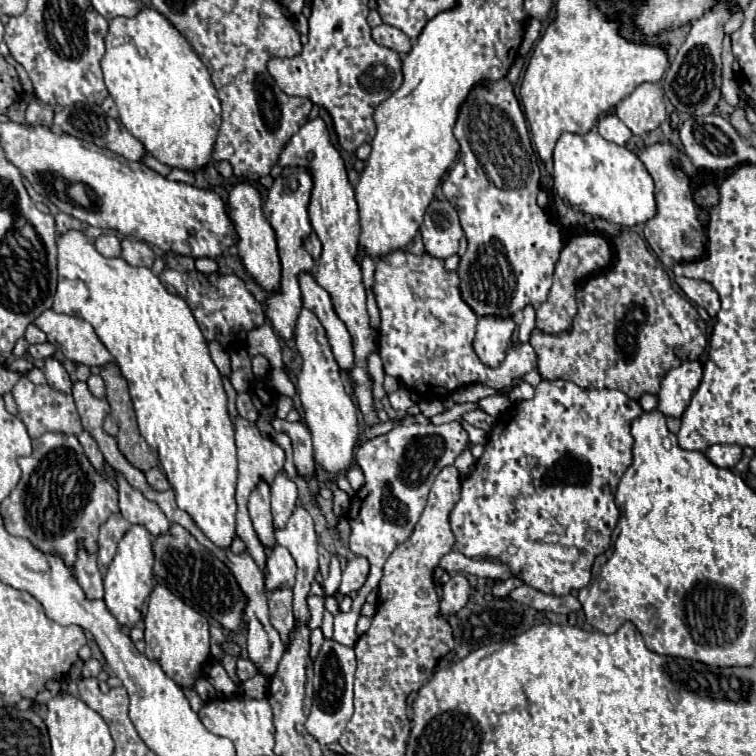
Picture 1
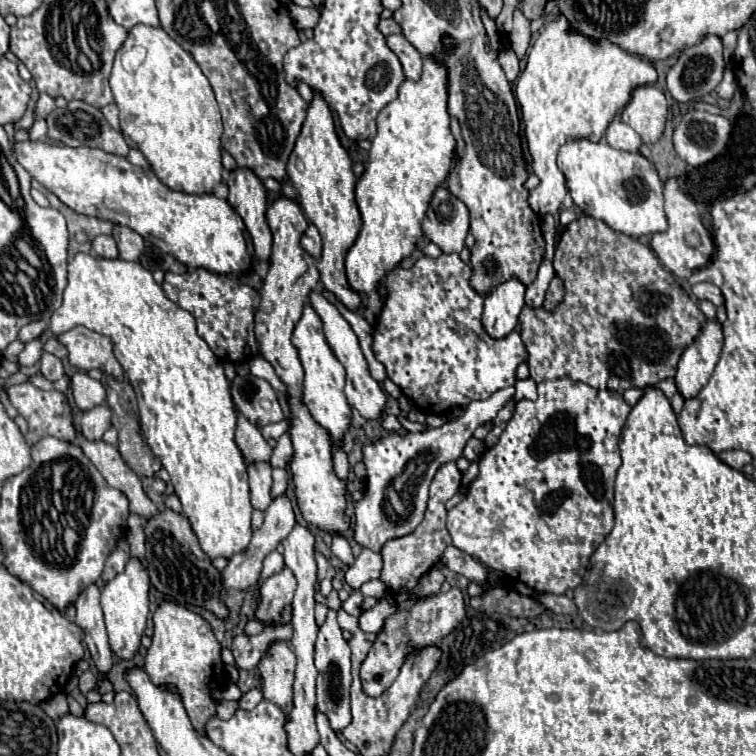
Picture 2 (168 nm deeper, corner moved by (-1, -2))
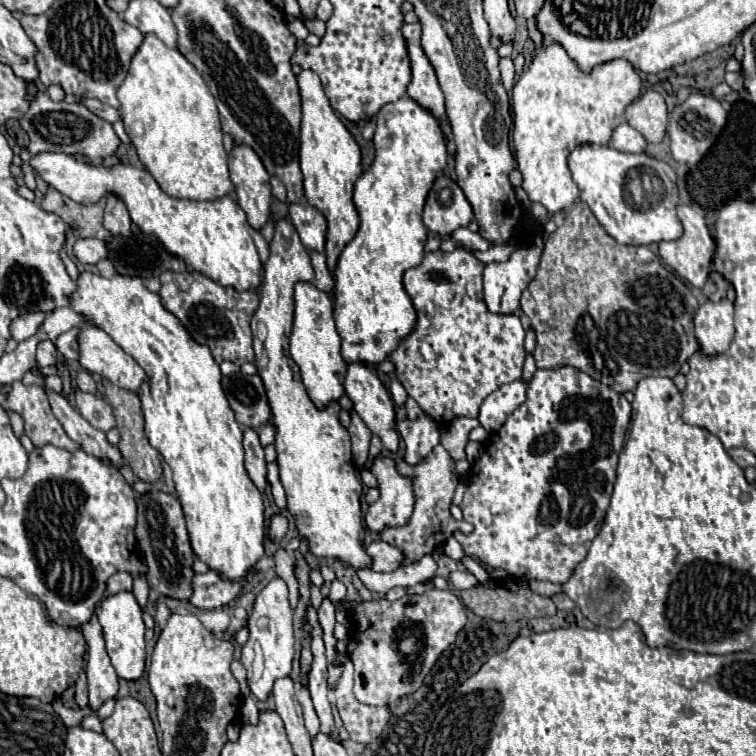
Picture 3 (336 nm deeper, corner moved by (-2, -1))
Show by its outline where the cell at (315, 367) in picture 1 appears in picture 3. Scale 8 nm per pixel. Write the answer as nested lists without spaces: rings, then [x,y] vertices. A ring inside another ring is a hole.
[[[295,283],[295,321],[289,353],[291,359],[299,365],[309,397],[315,401],[315,405],[319,405],[319,409],[327,407],[329,401],[337,401],[345,393],[343,379],[347,365],[341,357],[341,337],[333,321],[333,303],[331,297],[325,291],[317,289],[313,283]]]

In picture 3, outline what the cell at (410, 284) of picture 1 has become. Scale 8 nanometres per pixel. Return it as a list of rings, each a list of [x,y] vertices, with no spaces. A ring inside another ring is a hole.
[[[455,249],[453,253],[433,251],[427,253],[421,265],[407,269],[403,283],[405,291],[413,299],[417,309],[417,325],[409,337],[389,355],[395,363],[395,373],[409,397],[437,423],[449,425],[457,417],[477,417],[477,407],[487,395],[497,391],[501,385],[515,381],[523,373],[525,363],[525,329],[517,315],[491,313],[483,301],[483,263],[477,261],[469,251]]]

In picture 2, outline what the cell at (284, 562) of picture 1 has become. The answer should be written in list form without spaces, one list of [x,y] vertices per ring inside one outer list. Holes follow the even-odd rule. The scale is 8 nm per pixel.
[[[284,566],[278,574],[270,576],[260,586],[260,604],[256,610],[258,620],[278,620],[282,606],[292,602],[296,590],[296,578],[288,566]]]

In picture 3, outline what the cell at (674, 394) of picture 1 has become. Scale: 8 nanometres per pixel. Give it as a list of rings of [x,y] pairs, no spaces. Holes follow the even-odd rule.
[[[723,297],[719,303],[705,301],[695,313],[695,335],[705,353],[723,353],[733,335],[733,303]]]

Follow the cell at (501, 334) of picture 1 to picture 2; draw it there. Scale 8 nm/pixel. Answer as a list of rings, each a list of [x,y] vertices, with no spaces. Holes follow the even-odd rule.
[[[512,278],[484,298],[482,326],[488,336],[506,338],[516,328],[520,310],[524,308],[524,292],[526,286]]]

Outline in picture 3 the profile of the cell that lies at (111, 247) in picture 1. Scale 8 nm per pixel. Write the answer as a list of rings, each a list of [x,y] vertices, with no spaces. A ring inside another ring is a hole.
[[[79,239],[73,245],[73,253],[81,263],[87,265],[95,265],[97,261],[107,257],[107,249],[105,249],[105,241],[101,239]]]

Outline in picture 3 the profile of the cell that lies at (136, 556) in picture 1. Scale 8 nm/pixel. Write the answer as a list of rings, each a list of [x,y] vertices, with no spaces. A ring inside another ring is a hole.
[[[121,591],[117,595],[105,597],[99,609],[101,611],[97,611],[97,619],[99,619],[101,629],[103,629],[103,639],[105,639],[105,645],[107,645],[107,655],[111,659],[111,665],[115,667],[115,671],[121,679],[137,681],[143,675],[145,659],[147,659],[145,639],[143,639],[145,625],[143,625],[143,619],[141,619],[141,607],[137,605],[133,593]]]

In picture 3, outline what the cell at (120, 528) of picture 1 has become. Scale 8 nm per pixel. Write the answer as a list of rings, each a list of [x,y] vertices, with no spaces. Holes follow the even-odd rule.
[[[115,573],[109,581],[107,581],[107,593],[115,595],[121,591],[131,591],[133,589],[133,579],[129,573]]]

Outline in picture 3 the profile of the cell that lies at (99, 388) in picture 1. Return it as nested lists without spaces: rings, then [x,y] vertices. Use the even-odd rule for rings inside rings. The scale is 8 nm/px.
[[[79,371],[77,379],[75,379],[75,385],[77,385],[77,389],[83,389],[87,393],[97,393],[95,381],[93,381],[93,377],[91,377],[89,371]]]

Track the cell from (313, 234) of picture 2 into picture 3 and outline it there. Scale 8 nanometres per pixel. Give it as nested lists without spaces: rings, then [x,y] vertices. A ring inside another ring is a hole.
[[[299,201],[289,205],[289,217],[295,231],[301,237],[301,243],[309,251],[323,251],[325,249],[325,233],[327,221],[319,209],[309,205],[307,201]]]

